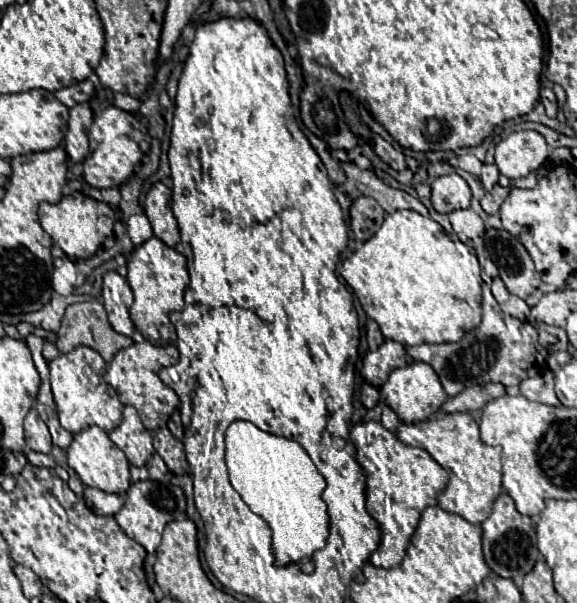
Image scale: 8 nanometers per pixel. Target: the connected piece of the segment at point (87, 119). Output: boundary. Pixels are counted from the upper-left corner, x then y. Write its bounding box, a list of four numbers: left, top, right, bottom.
[64,102,92,162]

